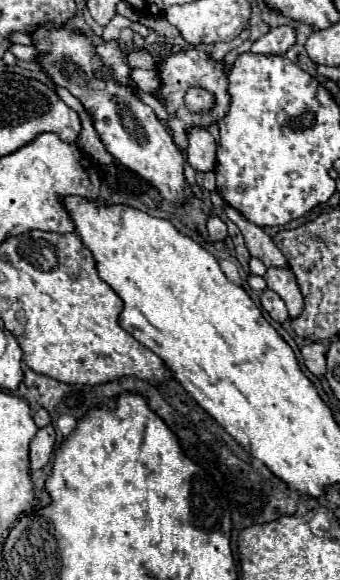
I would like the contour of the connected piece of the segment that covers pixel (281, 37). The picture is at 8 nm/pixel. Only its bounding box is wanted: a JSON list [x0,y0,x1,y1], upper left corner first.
[250,26,296,54]

